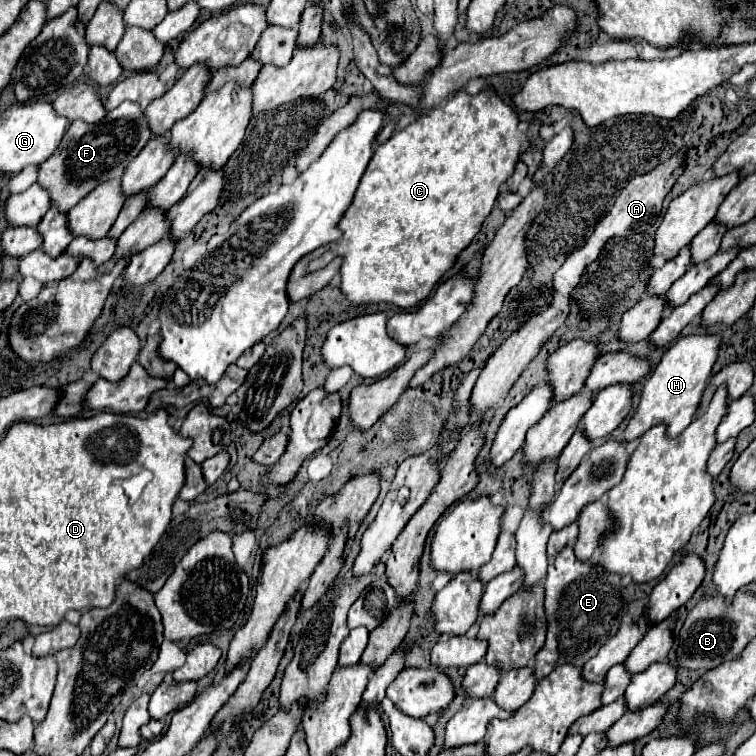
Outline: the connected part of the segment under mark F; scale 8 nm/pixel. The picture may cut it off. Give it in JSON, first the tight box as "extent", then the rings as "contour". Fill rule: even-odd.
{"extent":[38,102,150,214],"contour":[[[122,102],[118,108],[110,110],[102,122],[72,122],[68,126],[58,152],[40,166],[38,174],[38,184],[48,192],[52,206],[58,208],[60,214],[74,208],[98,184],[116,180],[124,174],[132,158],[138,156],[150,140],[150,130],[146,128],[146,120],[142,120],[142,112],[144,110],[138,108],[138,104]]]}

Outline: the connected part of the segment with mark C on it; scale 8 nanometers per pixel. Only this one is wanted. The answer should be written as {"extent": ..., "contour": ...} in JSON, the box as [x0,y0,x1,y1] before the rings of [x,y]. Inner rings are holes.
{"extent":[330,88,532,308],"contour":[[[486,88],[486,90],[478,92],[476,96],[468,94],[466,90],[458,90],[452,98],[446,100],[446,104],[440,104],[440,106],[432,108],[430,112],[418,116],[412,124],[408,124],[400,132],[392,134],[392,138],[388,142],[384,142],[382,146],[376,148],[376,152],[374,152],[374,156],[372,156],[372,160],[370,160],[370,164],[368,164],[368,168],[366,168],[366,172],[362,176],[362,184],[358,186],[358,192],[354,194],[354,204],[350,204],[350,208],[346,210],[346,216],[342,216],[342,220],[340,220],[340,230],[344,232],[344,236],[330,246],[330,251],[336,256],[344,256],[344,264],[340,268],[342,292],[346,294],[346,298],[350,302],[354,302],[354,304],[360,304],[360,302],[374,302],[374,304],[390,302],[390,304],[400,306],[400,308],[412,308],[420,300],[430,296],[430,292],[434,290],[436,282],[454,264],[456,256],[480,232],[482,222],[492,212],[496,196],[500,194],[500,186],[514,174],[514,168],[516,168],[520,156],[532,146],[532,140],[530,140],[528,132],[522,132],[518,128],[518,124],[520,124],[518,114],[512,110],[512,106],[500,106],[500,96],[498,96],[498,92],[494,88]]]}

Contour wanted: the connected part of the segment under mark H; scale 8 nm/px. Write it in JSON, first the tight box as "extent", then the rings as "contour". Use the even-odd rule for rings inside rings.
{"extent":[624,336,720,444],"contour":[[[686,336],[686,338],[680,338],[670,350],[666,350],[660,364],[648,376],[640,394],[638,408],[624,430],[626,444],[640,438],[644,432],[648,432],[652,426],[658,426],[658,424],[666,426],[668,438],[676,438],[680,432],[688,428],[688,424],[692,422],[698,410],[700,396],[706,388],[706,380],[712,372],[712,364],[718,354],[718,344],[720,340],[716,336]]]}

